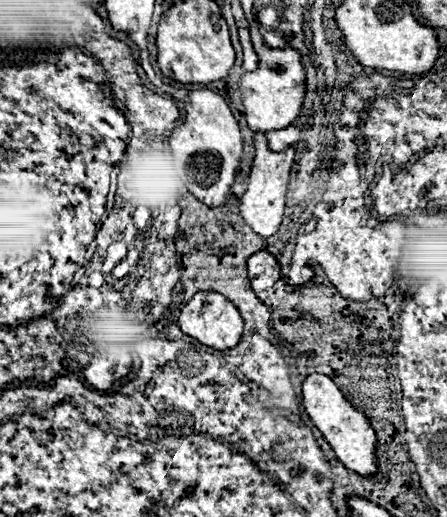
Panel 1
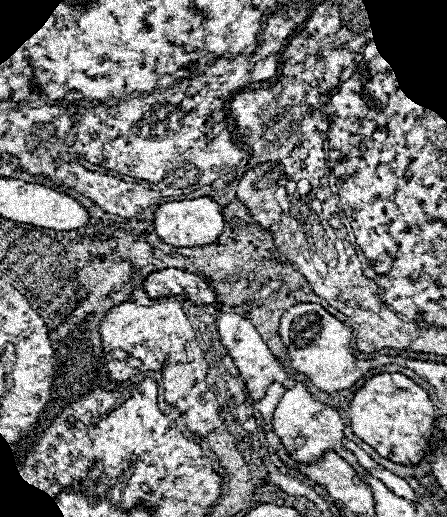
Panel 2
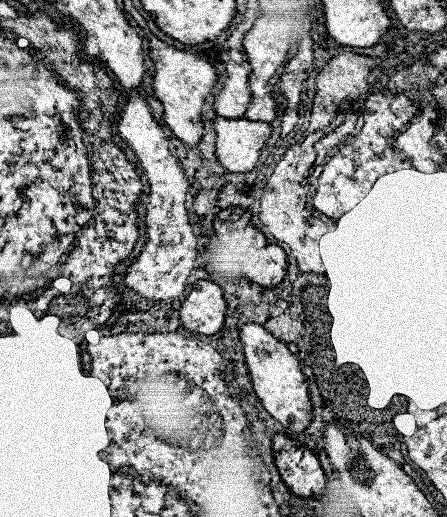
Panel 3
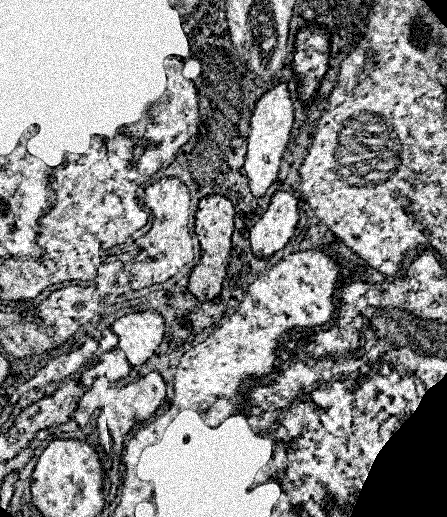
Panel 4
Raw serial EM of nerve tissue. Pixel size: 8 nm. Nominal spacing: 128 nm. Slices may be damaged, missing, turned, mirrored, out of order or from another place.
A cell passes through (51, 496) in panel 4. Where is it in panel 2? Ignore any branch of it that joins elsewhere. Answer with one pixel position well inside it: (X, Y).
(393, 415)

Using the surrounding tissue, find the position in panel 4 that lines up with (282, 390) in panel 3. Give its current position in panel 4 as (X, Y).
(271, 109)

